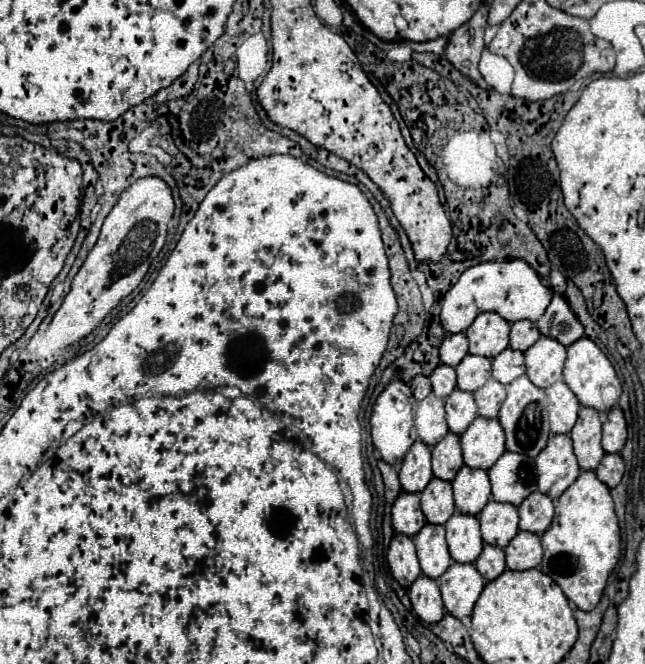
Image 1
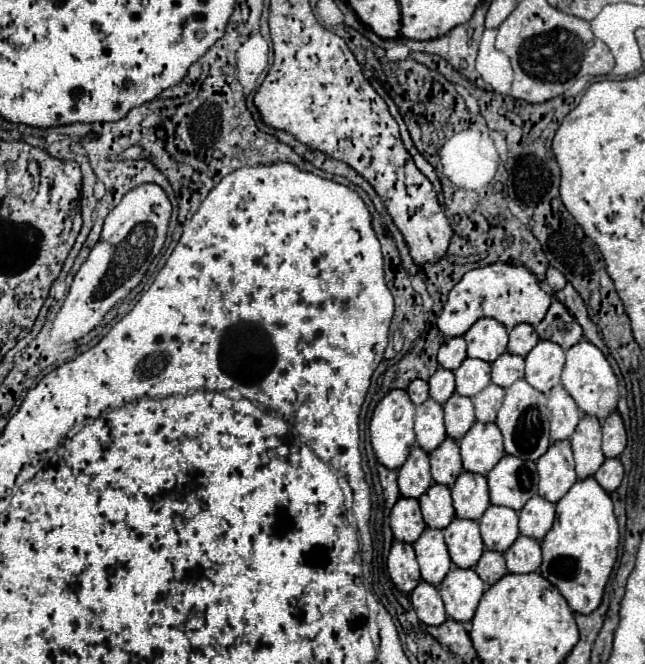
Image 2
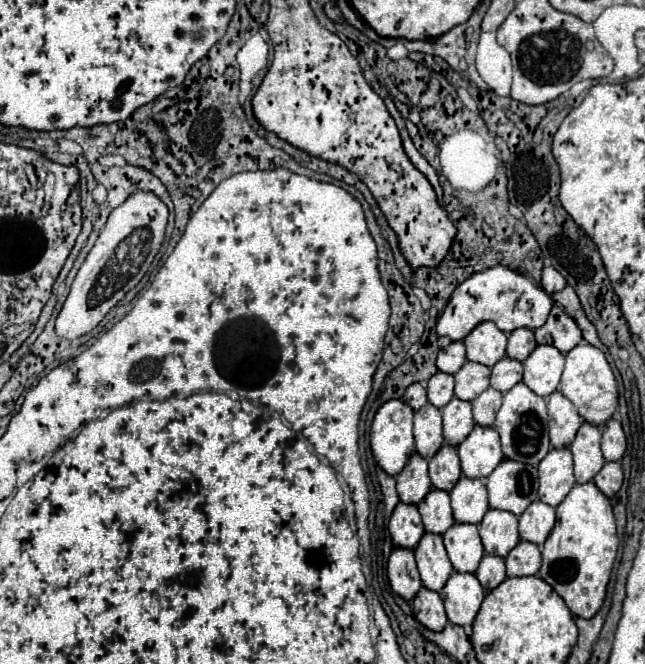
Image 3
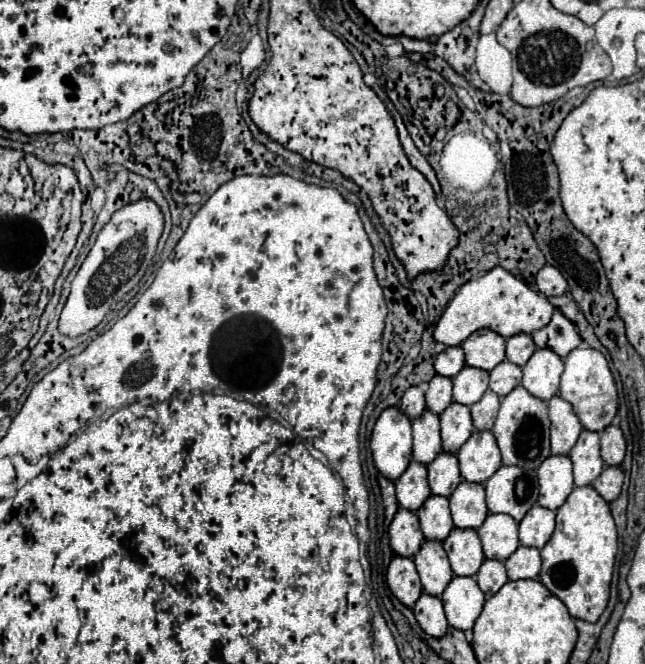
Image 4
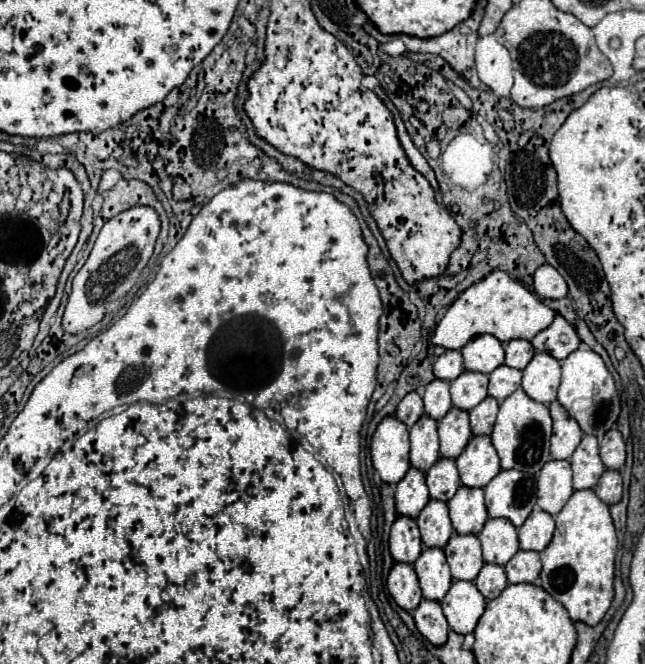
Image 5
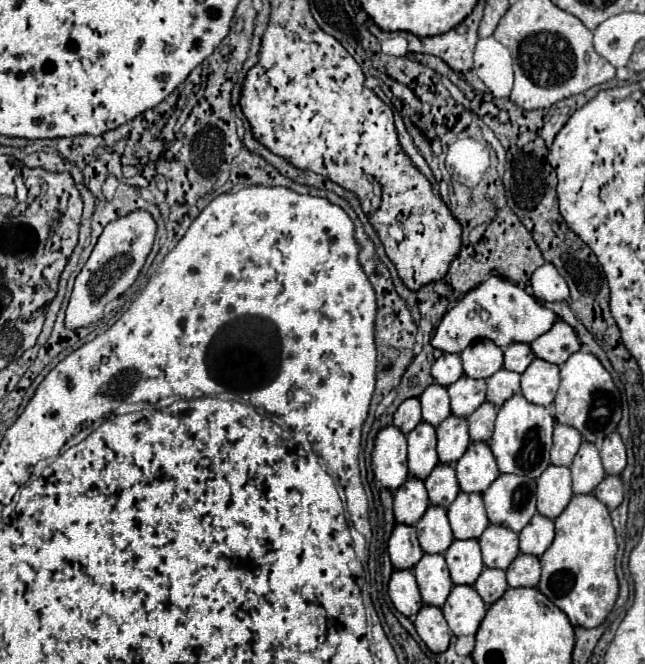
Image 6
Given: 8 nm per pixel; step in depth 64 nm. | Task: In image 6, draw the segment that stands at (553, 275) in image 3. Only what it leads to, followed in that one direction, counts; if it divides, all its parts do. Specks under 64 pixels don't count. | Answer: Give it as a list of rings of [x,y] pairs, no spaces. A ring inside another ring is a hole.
[[[548,262],[532,274],[530,282],[532,282],[532,288],[534,288],[534,296],[538,300],[566,300],[568,298],[566,280]]]

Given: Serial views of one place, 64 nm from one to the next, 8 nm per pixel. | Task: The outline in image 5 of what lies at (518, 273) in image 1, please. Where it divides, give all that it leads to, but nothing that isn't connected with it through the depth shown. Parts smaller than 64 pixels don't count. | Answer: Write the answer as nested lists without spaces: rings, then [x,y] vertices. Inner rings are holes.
[[[494,270],[480,282],[468,286],[452,302],[452,306],[446,310],[444,318],[438,322],[432,334],[432,344],[444,346],[446,350],[460,350],[470,338],[478,334],[492,334],[500,342],[508,342],[512,338],[532,340],[536,332],[542,332],[544,328],[548,328],[548,324],[552,324],[554,314],[556,312],[548,308],[540,296],[524,288],[506,272]]]

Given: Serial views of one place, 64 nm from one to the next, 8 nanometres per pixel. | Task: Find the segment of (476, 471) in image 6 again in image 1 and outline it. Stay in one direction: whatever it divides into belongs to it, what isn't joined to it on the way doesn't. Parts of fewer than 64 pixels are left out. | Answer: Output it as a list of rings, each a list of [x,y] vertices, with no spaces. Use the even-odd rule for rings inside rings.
[[[478,416],[462,434],[464,464],[470,468],[488,470],[504,454],[504,428],[498,418]]]

